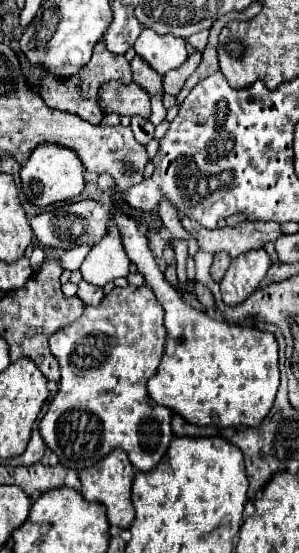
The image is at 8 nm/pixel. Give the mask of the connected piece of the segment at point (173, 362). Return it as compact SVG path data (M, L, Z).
M115 210L115 224L123 234L123 248L131 262L137 264L139 272L145 276L147 286L155 292L157 300L165 308L165 328L167 328L167 342L163 362L157 368L153 380L147 382L149 396L161 404L169 406L173 412L181 414L187 422L197 426L259 426L263 418L269 414L277 388L279 388L279 346L271 332L261 332L257 328L245 328L237 324L227 324L211 318L207 312L189 306L181 294L165 280L163 272L159 270L143 232L137 230L135 222Z

